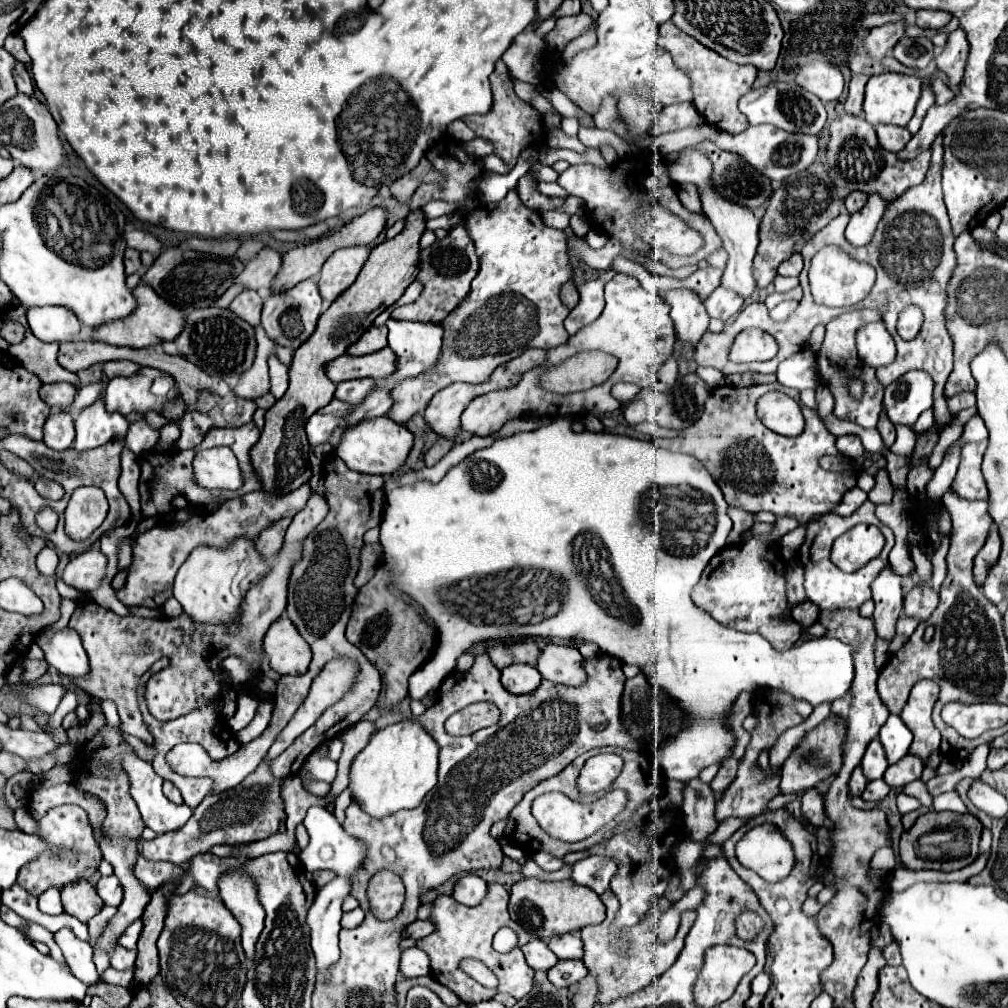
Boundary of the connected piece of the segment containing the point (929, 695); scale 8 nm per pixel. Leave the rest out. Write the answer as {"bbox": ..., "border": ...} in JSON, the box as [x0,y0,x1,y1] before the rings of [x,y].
{"bbox":[900,680,940,764],"border":[[[920,680],[914,684],[910,698],[900,714],[908,730],[914,734],[910,754],[918,756],[924,764],[930,760],[930,754],[940,746],[940,732],[932,724],[932,708],[938,700],[938,684],[932,680]]]}

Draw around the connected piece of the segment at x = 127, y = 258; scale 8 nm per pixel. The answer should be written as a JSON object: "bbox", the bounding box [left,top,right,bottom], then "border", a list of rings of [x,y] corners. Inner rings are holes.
{"bbox":[124,248,142,274],"border":[[[126,248],[126,254],[124,254],[124,270],[126,270],[126,274],[134,274],[140,268],[142,268],[142,264],[140,264],[140,252],[132,250],[132,248]]]}

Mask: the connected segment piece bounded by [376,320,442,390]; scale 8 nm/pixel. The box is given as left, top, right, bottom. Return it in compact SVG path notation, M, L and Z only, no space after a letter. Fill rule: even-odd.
M388 320L386 322L388 328L388 346L394 350L394 354L398 356L398 370L386 378L386 380L378 380L376 382L376 390L384 388L384 386L396 386L400 380L408 378L408 376L416 376L420 372L424 372L426 368L434 366L442 348L442 326L440 324L424 324L424 322L400 322L400 320Z

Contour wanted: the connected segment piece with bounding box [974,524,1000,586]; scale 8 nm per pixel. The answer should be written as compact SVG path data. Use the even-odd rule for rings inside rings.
M994 524L990 528L986 544L982 546L982 550L978 552L978 556L974 560L974 582L978 586L982 586L986 582L990 568L998 562L998 556L1000 556L1000 536L998 536L998 528Z

